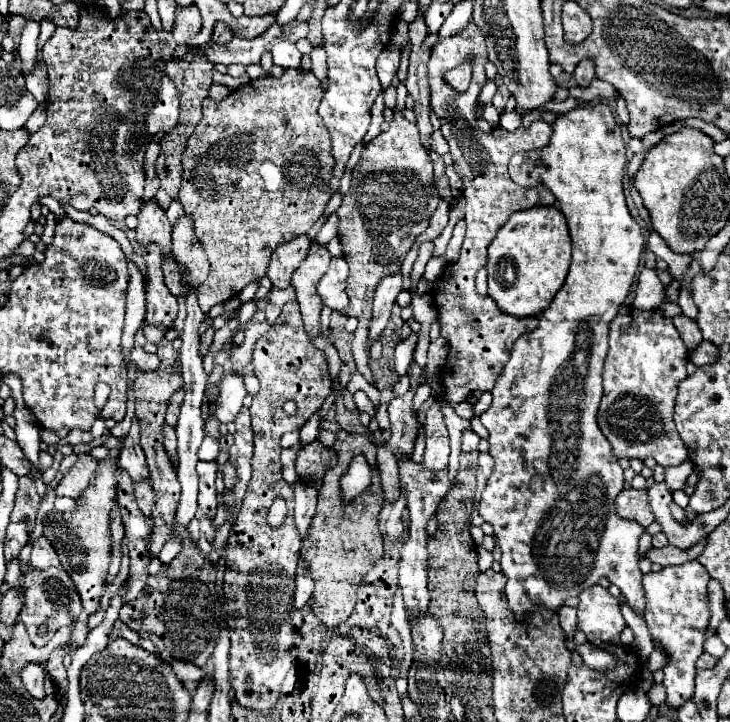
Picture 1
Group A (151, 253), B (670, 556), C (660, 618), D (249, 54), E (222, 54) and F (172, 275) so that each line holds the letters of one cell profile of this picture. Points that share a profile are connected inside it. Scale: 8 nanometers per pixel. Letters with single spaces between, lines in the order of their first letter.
A
B
C
D E
F

